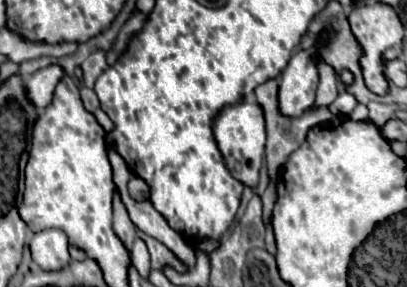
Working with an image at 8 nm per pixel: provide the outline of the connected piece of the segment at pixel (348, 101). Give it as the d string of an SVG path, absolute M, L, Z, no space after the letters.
M341 92L335 102L329 106L329 110L335 114L335 116L349 116L351 110L357 106L357 98L351 94L351 92Z

